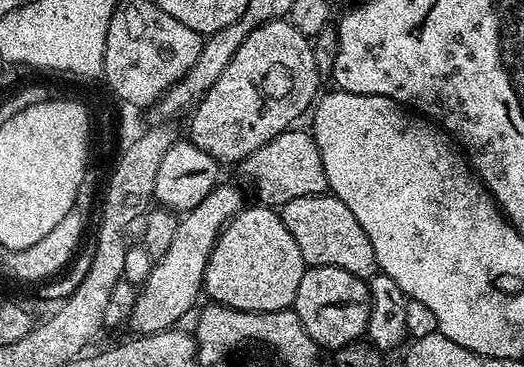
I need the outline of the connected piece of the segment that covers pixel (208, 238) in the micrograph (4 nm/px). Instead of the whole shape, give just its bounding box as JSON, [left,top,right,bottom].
[130,184,246,335]

